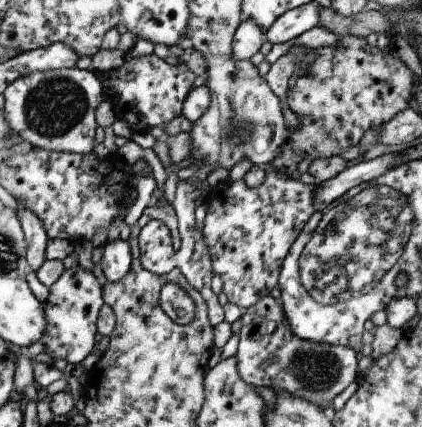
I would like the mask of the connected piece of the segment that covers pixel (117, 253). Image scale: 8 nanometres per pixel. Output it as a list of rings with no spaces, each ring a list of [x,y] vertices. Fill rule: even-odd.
[[[120,238],[106,241],[103,245],[98,273],[102,281],[121,281],[129,271],[130,247]]]

